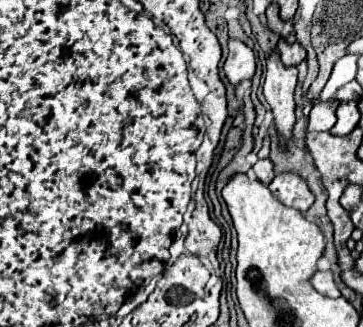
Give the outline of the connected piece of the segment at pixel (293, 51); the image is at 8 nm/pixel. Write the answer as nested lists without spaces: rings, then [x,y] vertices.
[[[284,39],[278,41],[278,51],[284,65],[298,65],[306,59],[306,49],[300,43],[286,43]]]

